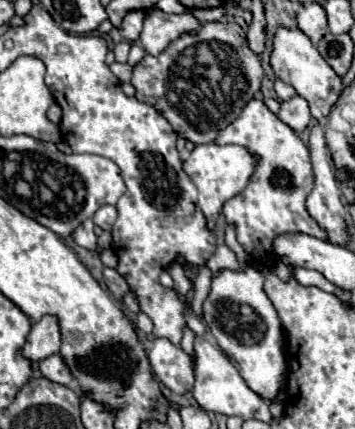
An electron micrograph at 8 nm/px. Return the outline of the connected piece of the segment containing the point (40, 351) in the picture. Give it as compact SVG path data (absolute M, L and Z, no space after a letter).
M44 315L40 321L32 323L28 333L28 341L24 345L24 357L30 361L42 361L50 357L50 353L58 353L62 345L60 325L54 315Z

